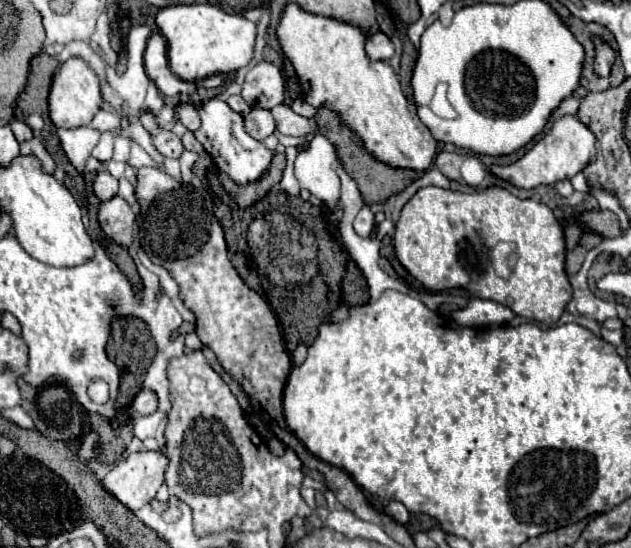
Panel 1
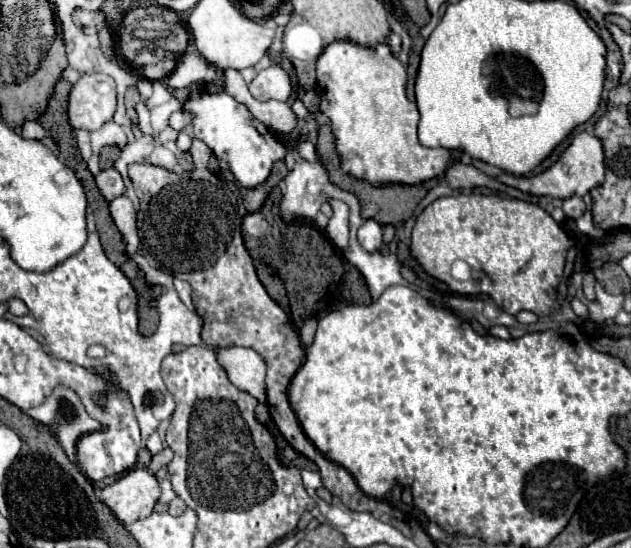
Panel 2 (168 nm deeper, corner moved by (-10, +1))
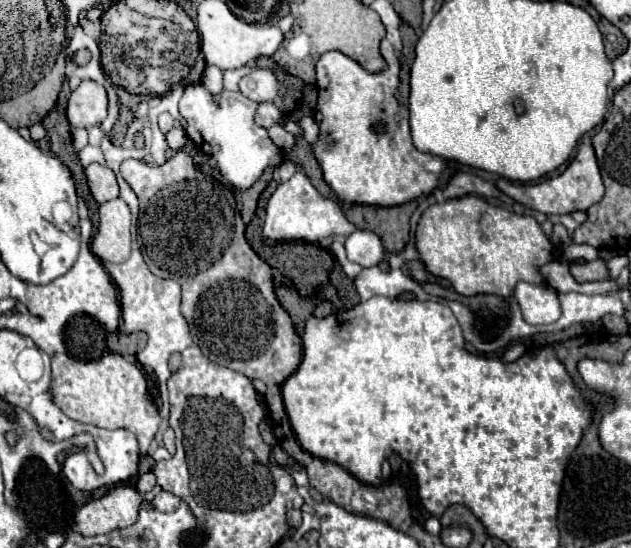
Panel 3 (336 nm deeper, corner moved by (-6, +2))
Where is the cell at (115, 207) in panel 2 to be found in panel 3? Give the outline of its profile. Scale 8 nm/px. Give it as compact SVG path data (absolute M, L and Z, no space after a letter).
M122 198L108 200L98 208L98 232L90 250L102 262L124 262L132 253L132 214Z

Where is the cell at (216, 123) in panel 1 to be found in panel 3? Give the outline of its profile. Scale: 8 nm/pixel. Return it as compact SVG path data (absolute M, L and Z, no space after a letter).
M186 86L180 100L180 114L186 118L188 138L218 164L220 174L238 190L248 190L268 166L282 162L282 150L270 140L268 132L254 122L258 104L240 96L240 92L224 92L220 102L214 104L212 96L206 94L204 86Z

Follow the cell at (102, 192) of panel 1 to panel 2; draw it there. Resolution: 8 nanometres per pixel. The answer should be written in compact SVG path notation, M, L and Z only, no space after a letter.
M104 169L104 171L100 171L96 175L96 185L98 185L98 189L100 189L100 193L104 195L106 201L112 201L112 199L124 195L124 191L126 191L122 175L116 169Z

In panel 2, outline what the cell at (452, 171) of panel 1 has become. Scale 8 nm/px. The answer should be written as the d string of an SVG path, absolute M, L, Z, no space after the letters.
M454 163L446 171L446 181L452 189L470 189L470 187L490 187L494 191L504 191L504 185L498 183L496 179L488 177L474 165L464 165L464 163Z

